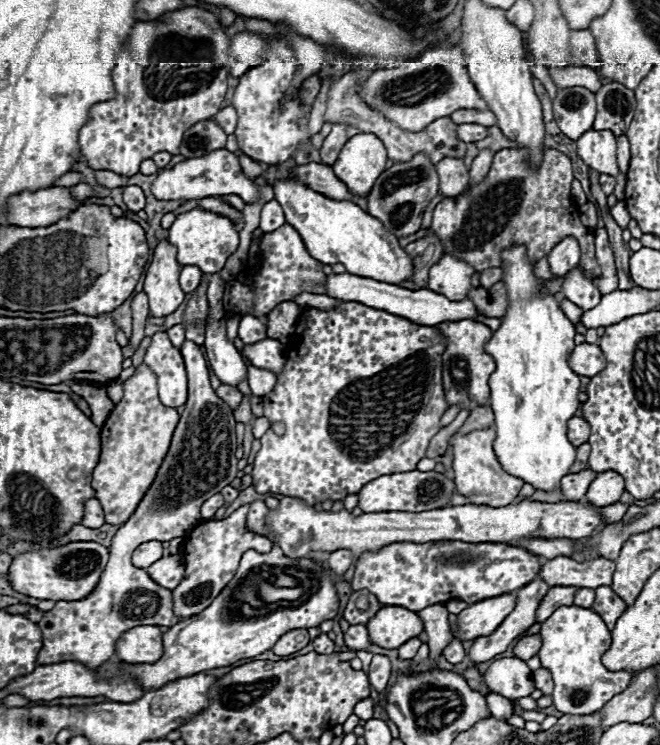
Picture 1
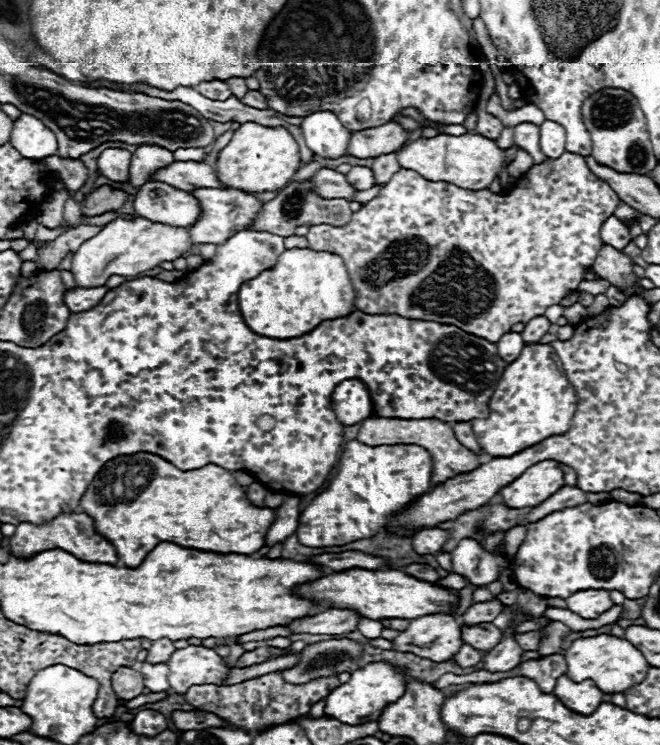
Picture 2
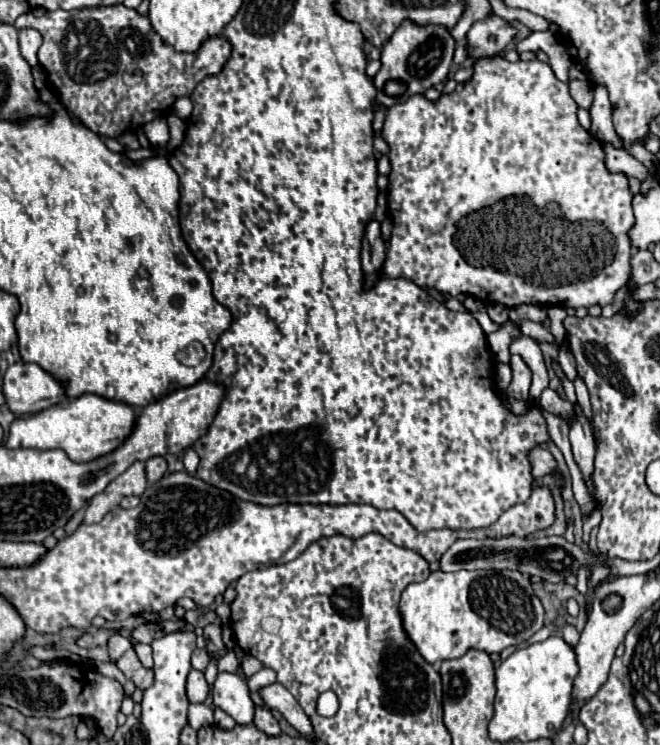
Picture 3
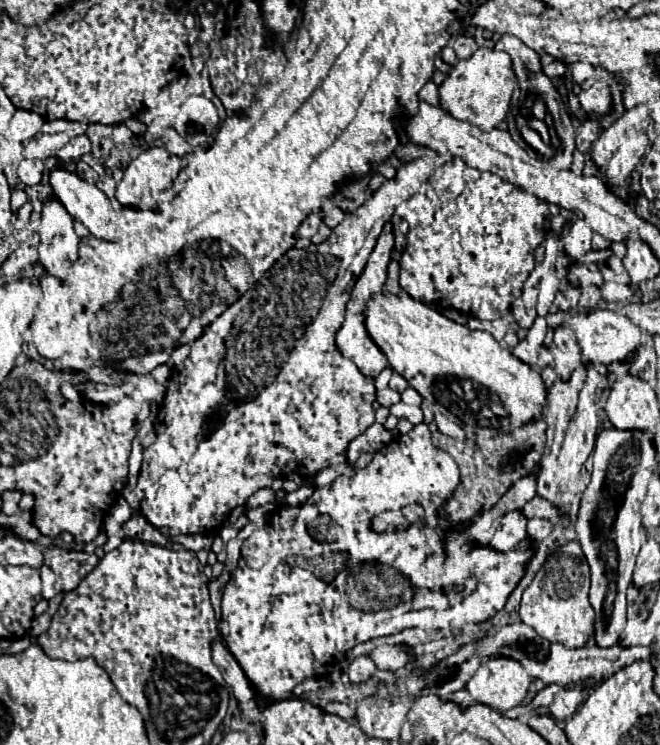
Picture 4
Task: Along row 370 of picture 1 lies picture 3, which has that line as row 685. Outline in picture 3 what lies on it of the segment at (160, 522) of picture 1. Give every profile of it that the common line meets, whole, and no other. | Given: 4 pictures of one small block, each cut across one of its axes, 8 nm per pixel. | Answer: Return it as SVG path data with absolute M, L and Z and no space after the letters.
M190 670L186 688L188 688L188 700L194 704L204 702L208 698L208 692L210 692L210 686L204 678L204 672L200 672L200 670Z

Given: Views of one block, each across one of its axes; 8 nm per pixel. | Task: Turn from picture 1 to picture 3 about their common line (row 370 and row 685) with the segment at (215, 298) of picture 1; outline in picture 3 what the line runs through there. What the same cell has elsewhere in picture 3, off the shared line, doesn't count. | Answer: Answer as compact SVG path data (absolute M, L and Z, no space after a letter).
M220 672L212 686L212 696L214 696L214 706L232 716L236 724L248 726L254 722L254 702L250 698L250 690L244 678Z

